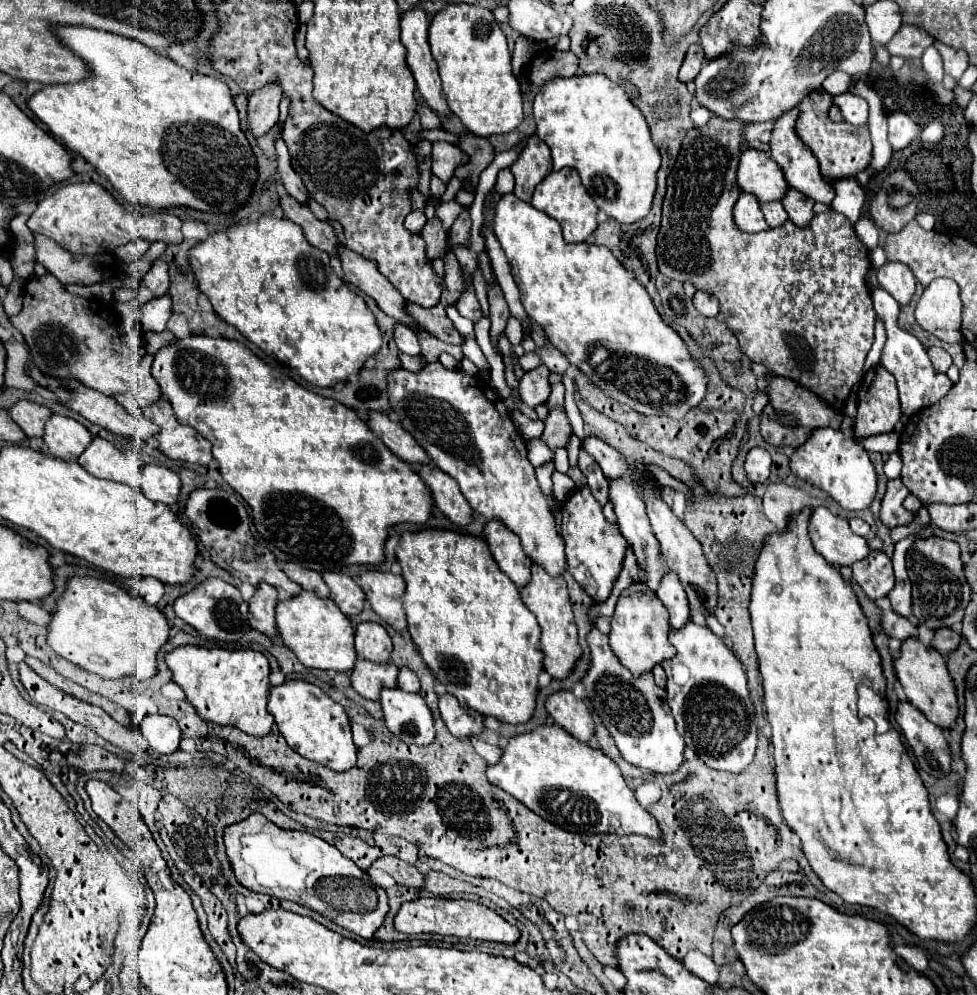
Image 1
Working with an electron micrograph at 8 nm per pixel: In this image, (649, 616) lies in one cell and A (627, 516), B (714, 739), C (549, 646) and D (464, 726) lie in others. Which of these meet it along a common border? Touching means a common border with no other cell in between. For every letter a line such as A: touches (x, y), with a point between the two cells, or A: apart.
A: touches (648, 586)
B: touches (672, 645)
C: apart
D: apart

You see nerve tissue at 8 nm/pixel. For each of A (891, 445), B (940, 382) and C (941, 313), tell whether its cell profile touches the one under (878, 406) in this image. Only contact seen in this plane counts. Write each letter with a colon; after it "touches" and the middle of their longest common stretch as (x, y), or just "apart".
A: touches (877, 434)
B: touches (895, 383)
C: apart

